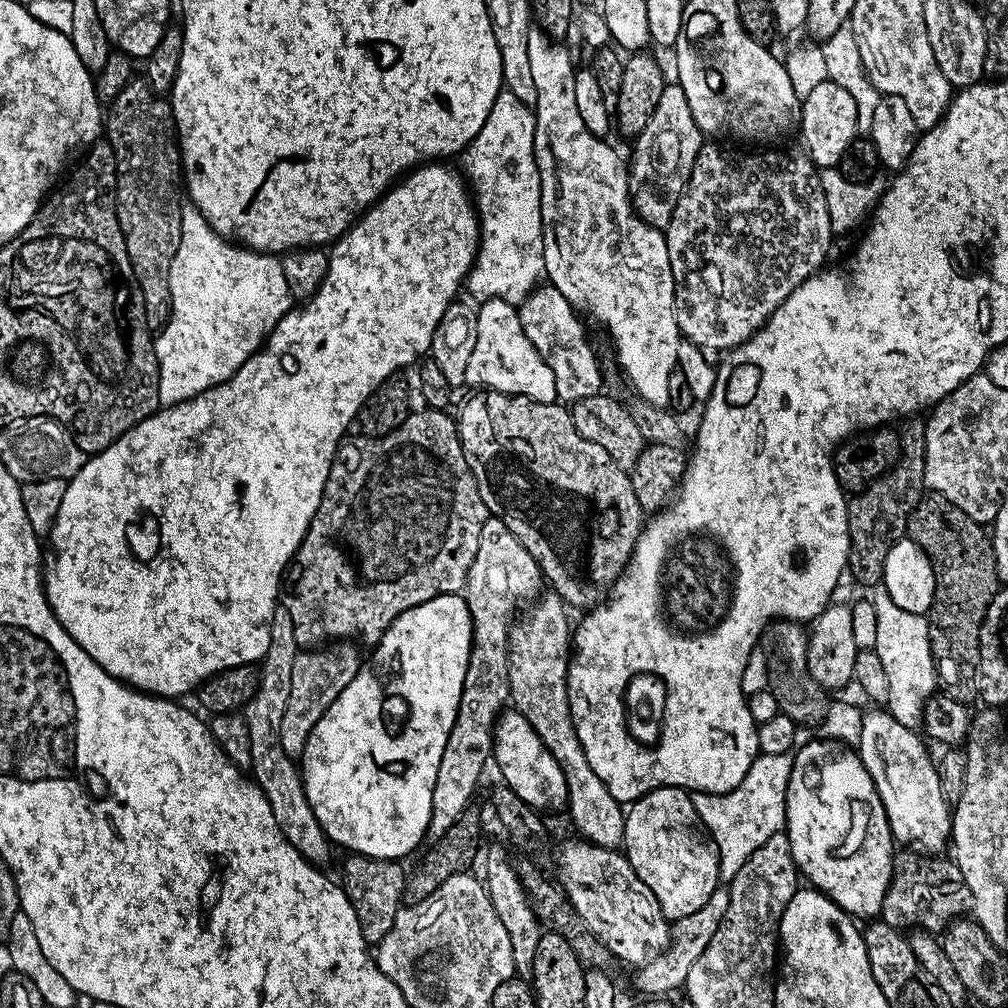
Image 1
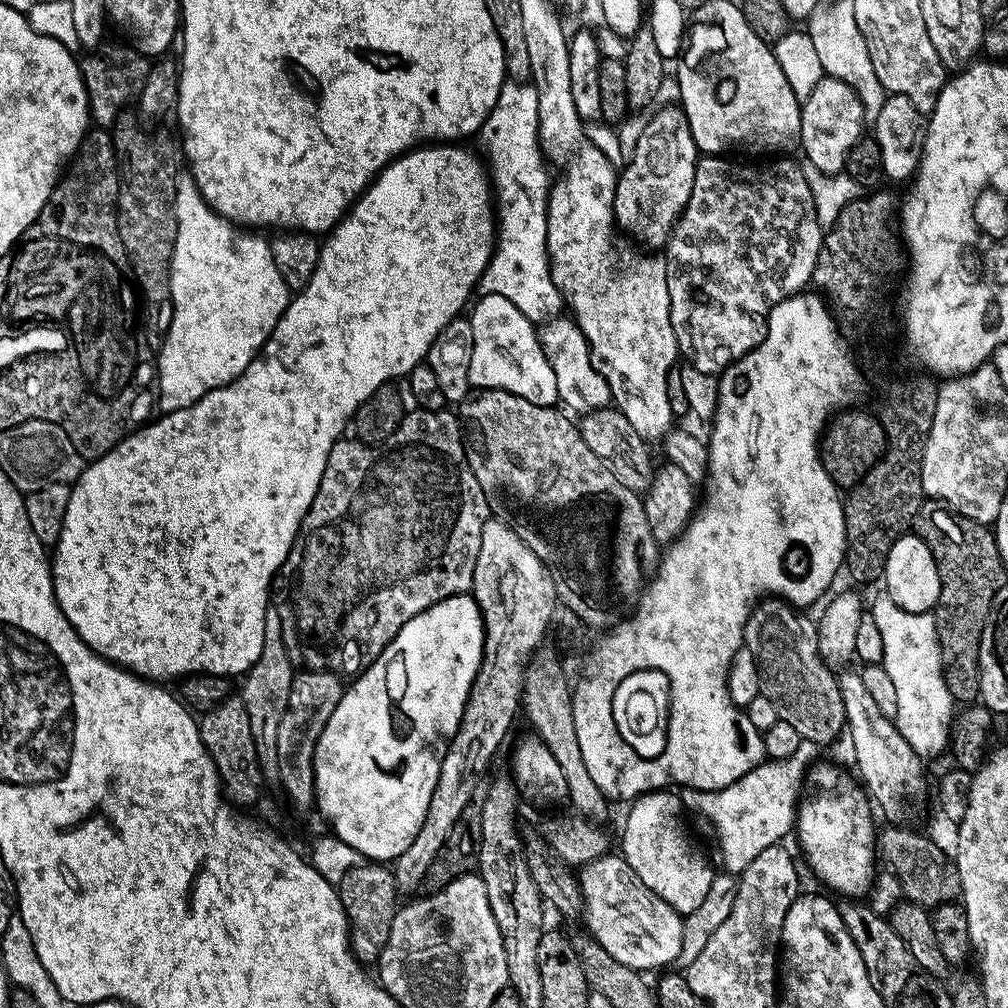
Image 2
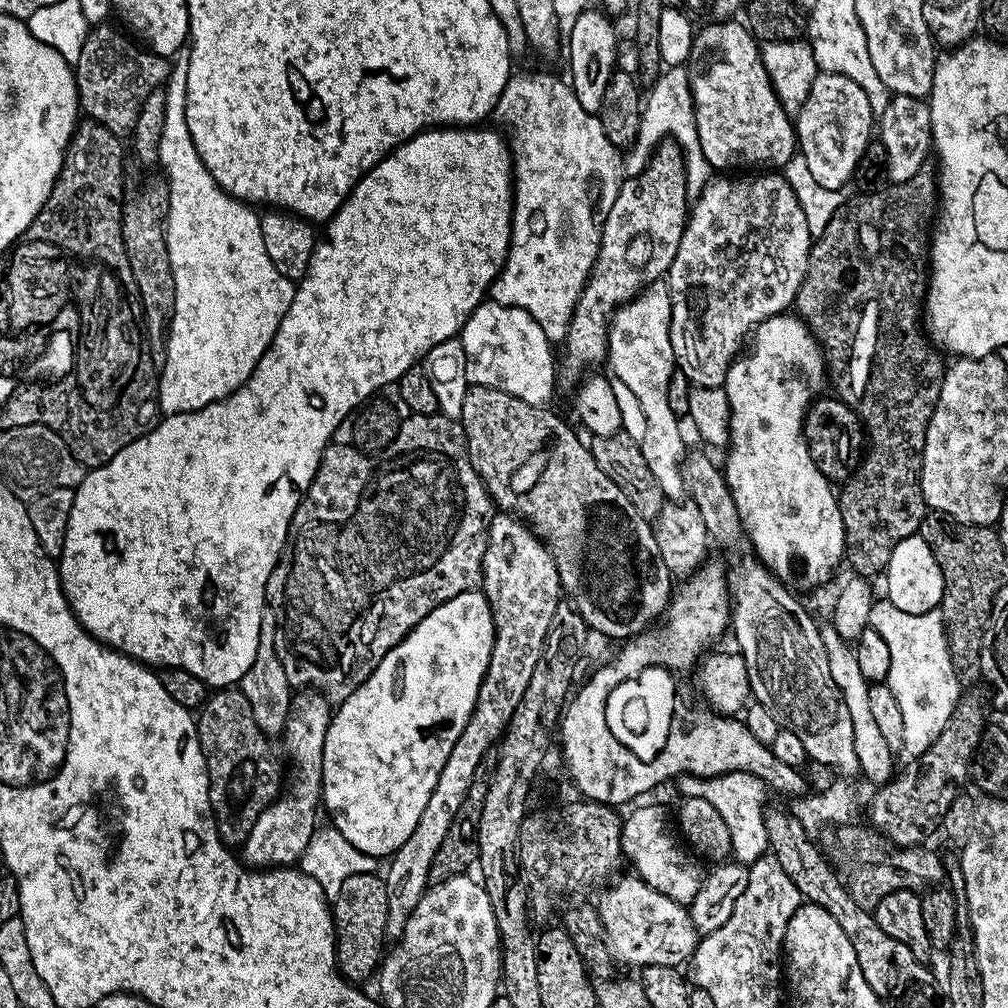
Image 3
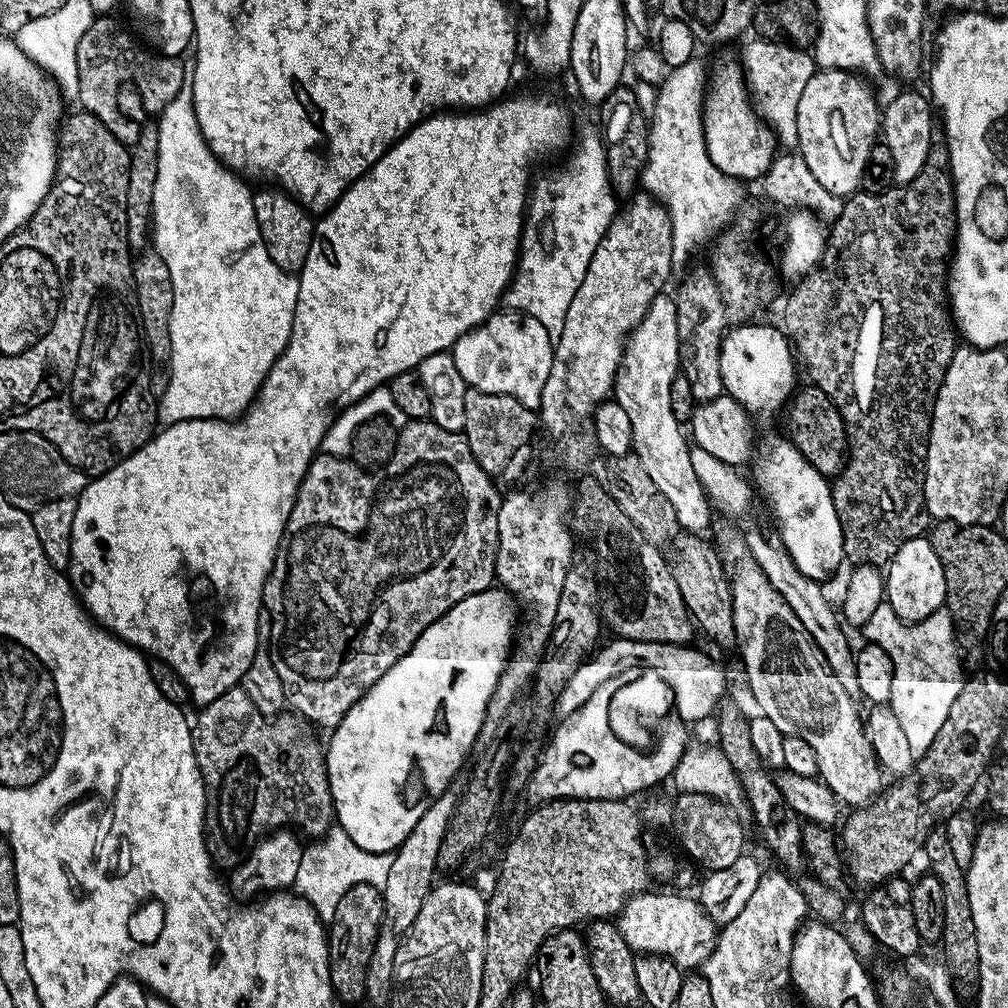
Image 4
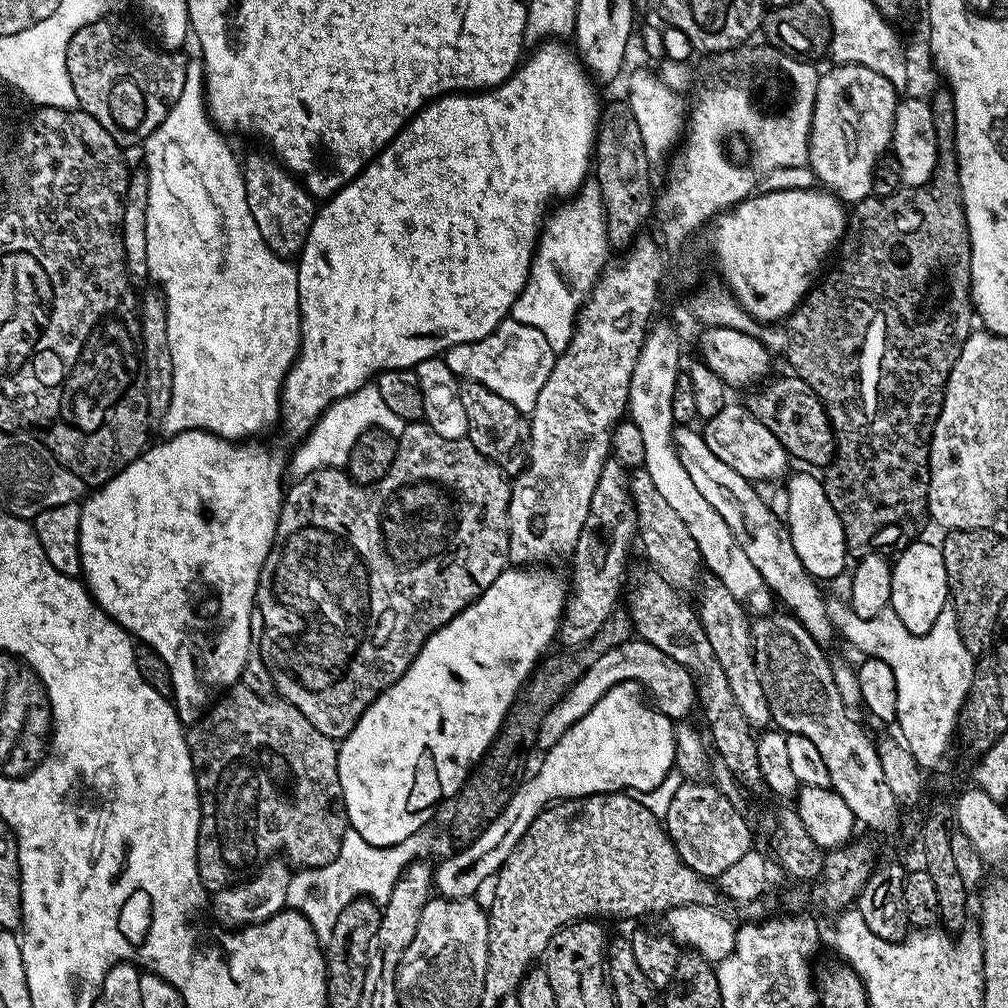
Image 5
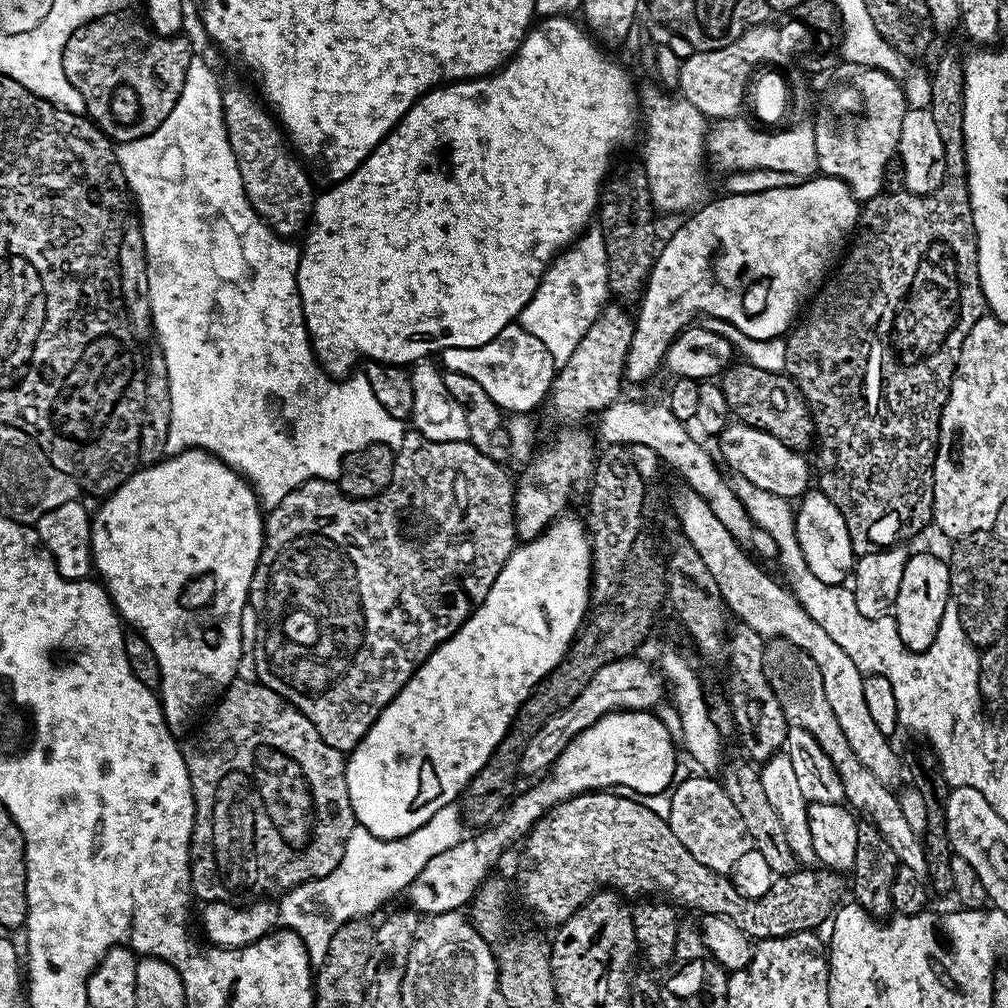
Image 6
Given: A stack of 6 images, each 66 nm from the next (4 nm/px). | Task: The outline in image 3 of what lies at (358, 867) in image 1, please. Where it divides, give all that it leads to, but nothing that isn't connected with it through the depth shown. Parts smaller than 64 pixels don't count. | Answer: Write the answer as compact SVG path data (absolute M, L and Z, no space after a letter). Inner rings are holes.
M376 872L350 874L342 882L342 890L331 901L332 923L336 925L336 966L349 984L363 985L363 980L373 979L386 952L386 886L383 875Z

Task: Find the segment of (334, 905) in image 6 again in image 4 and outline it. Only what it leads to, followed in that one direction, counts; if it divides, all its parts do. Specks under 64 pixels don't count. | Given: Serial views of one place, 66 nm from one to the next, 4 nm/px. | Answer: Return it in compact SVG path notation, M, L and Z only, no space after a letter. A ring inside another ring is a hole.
M339 826L329 828L326 835L309 843L302 854L302 862L298 862L298 878L295 891L320 915L320 919L331 922L334 910L338 910L338 902L342 902L342 894L359 884L369 884L383 889L386 877L390 874L392 856L386 852L367 852L362 850Z

